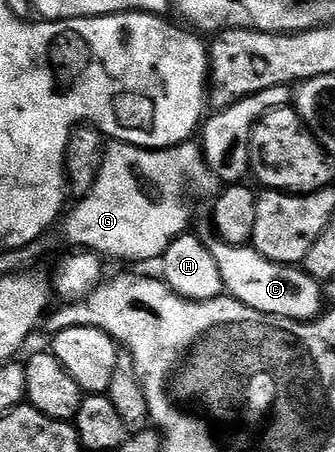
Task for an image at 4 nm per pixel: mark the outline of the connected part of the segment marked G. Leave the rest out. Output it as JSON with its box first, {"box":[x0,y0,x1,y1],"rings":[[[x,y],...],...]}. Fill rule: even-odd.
{"box":[64,142,208,262],"rings":[[[119,142],[111,143],[103,153],[101,157],[101,164],[97,178],[95,178],[95,184],[91,191],[87,193],[85,197],[81,197],[77,202],[76,206],[67,213],[64,224],[64,236],[72,244],[71,247],[81,248],[87,251],[92,251],[96,255],[110,260],[114,258],[116,260],[122,258],[128,262],[152,262],[157,261],[164,255],[166,249],[171,246],[174,240],[180,235],[183,235],[189,228],[187,228],[190,222],[190,214],[184,204],[186,202],[186,194],[188,190],[194,187],[196,184],[202,182],[208,178],[208,171],[204,166],[203,153],[201,147],[194,142],[185,142],[178,144],[172,148],[166,149],[142,149],[134,147],[132,144],[122,144]]]}

